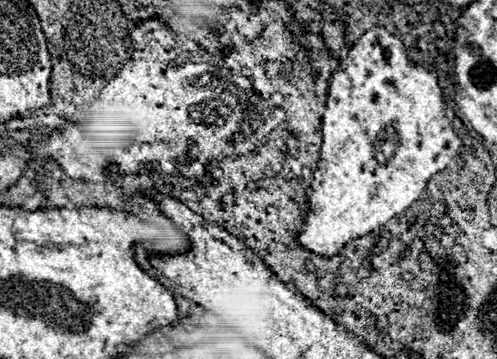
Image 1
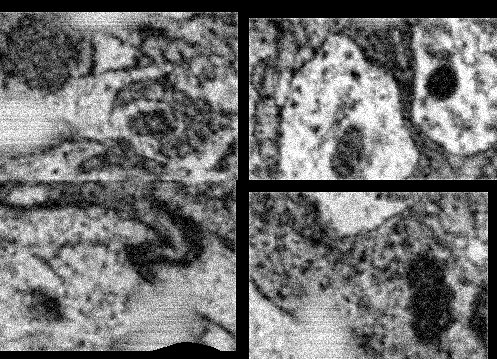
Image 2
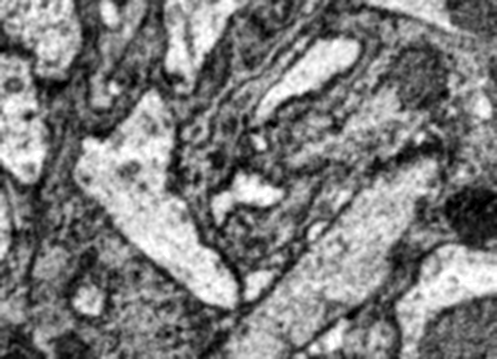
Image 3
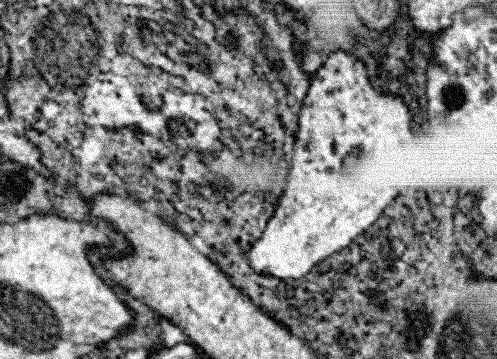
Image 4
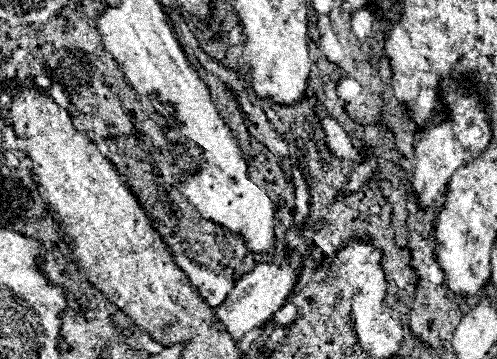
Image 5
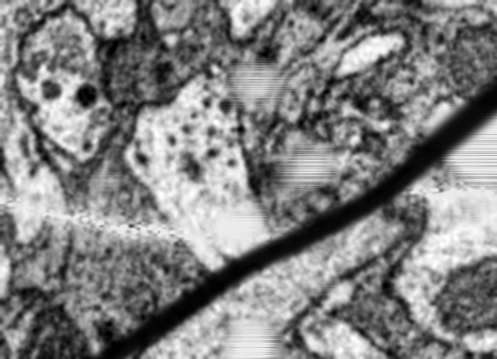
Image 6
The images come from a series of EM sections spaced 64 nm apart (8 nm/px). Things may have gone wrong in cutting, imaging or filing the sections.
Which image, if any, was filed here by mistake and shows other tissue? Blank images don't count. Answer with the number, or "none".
none

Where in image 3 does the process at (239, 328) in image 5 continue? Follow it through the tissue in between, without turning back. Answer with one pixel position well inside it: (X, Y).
(125, 174)

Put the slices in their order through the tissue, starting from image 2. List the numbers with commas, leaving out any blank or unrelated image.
2, 1, 4, 6, 3, 5

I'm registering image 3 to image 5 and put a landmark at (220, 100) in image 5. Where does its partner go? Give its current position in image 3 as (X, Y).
(245, 114)

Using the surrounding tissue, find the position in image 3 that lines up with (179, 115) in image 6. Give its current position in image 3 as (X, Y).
(121, 133)

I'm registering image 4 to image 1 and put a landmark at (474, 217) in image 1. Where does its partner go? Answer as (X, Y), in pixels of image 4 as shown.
(442, 234)

